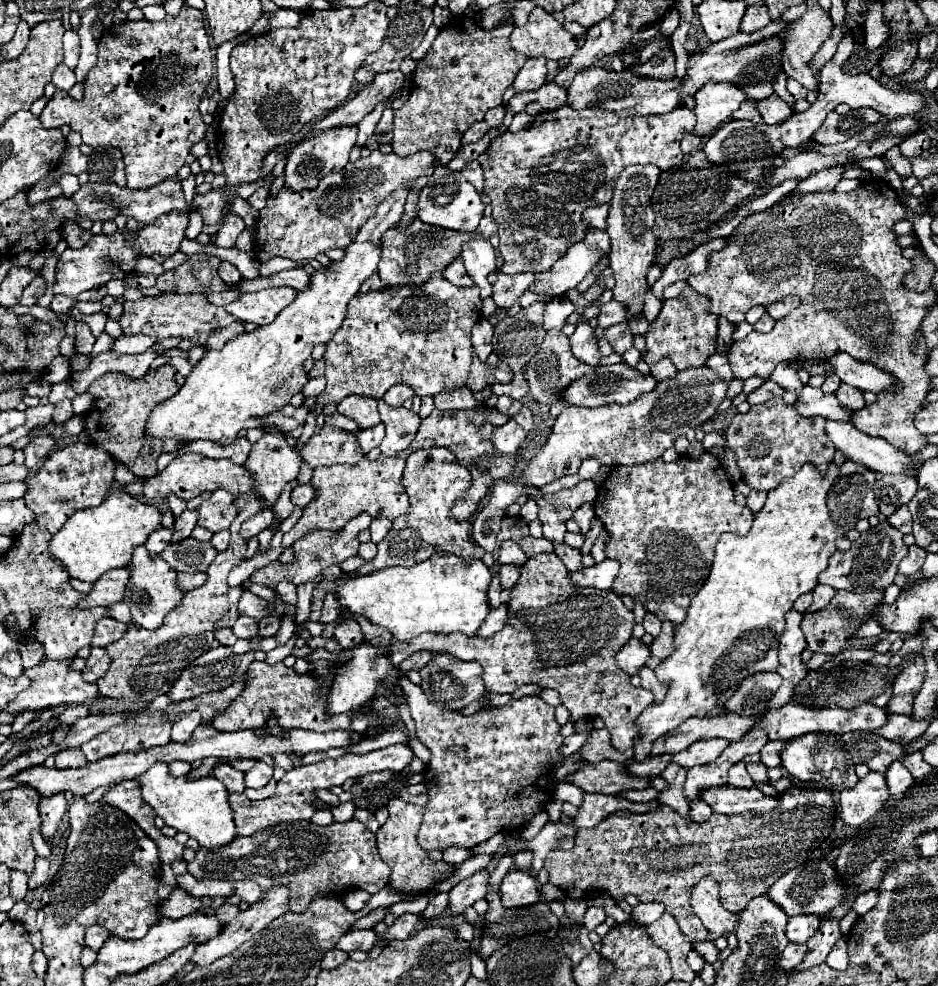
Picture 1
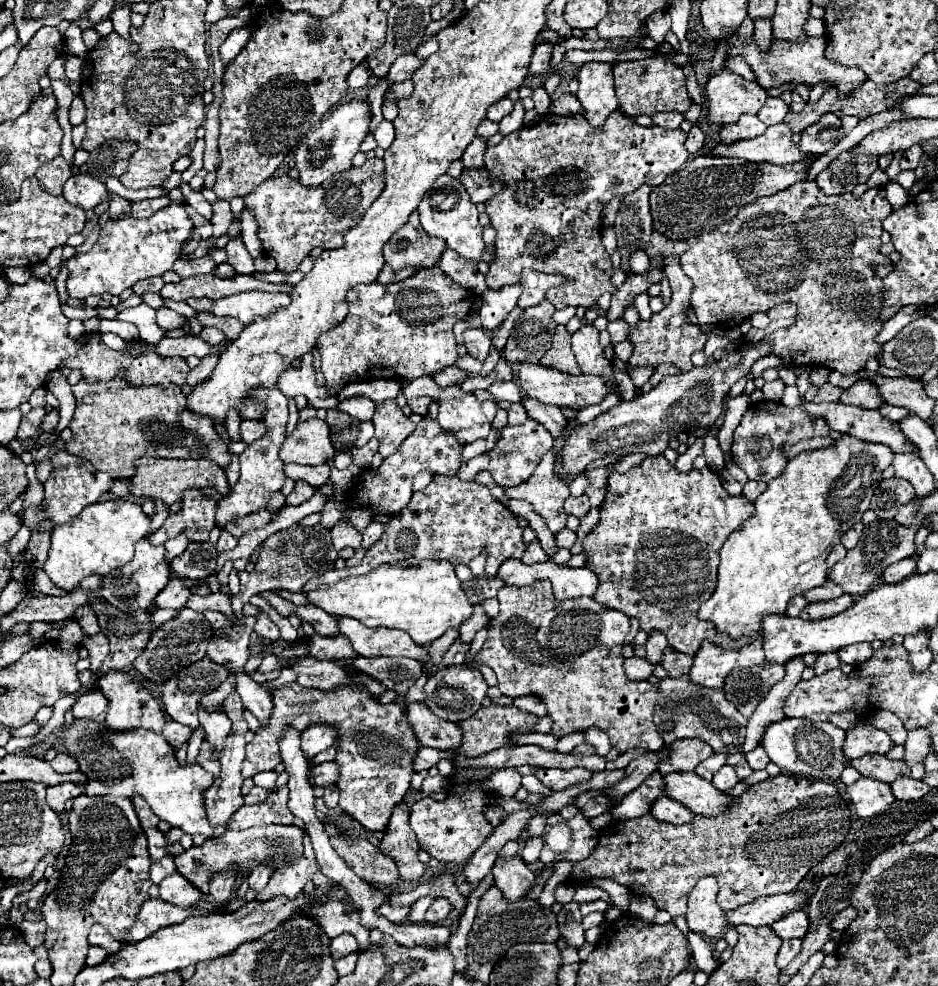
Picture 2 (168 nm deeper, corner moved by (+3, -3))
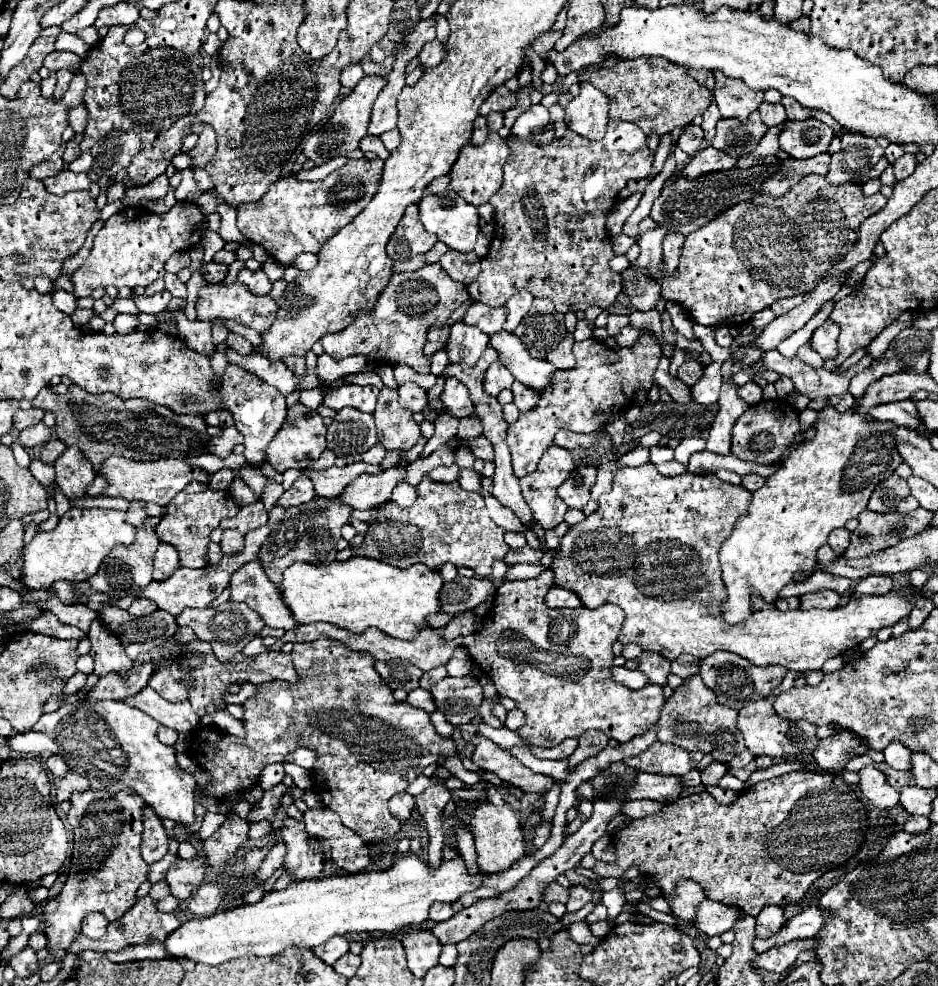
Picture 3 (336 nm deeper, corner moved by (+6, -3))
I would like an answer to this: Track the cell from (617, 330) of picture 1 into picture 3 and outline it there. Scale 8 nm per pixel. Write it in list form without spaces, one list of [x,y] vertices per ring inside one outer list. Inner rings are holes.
[[[615,314],[609,316],[609,322],[607,322],[609,336],[615,336],[615,332],[619,332],[623,326],[629,326],[629,318],[627,316],[615,316]]]

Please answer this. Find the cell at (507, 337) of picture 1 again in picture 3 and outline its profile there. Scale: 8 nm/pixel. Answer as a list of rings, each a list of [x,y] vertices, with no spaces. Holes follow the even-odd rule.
[[[535,298],[529,314],[523,318],[515,334],[527,344],[527,350],[535,358],[545,358],[551,348],[567,334],[563,314],[557,312],[548,298]]]

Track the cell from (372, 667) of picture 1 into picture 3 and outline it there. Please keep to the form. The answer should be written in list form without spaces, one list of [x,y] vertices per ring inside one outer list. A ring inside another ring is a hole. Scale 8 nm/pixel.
[[[297,748],[297,750],[293,750],[291,754],[285,756],[285,762],[293,762],[293,764],[297,764],[301,768],[307,768],[307,770],[313,768],[315,760],[317,760],[317,756],[309,748]]]

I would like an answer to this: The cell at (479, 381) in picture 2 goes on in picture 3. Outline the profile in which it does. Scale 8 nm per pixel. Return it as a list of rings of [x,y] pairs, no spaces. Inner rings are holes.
[[[499,360],[493,362],[485,372],[485,392],[489,392],[491,396],[497,396],[501,390],[511,388],[513,382],[515,382],[513,374]]]

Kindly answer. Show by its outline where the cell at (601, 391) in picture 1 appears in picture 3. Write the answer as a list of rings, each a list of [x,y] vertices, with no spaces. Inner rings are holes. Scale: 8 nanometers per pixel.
[[[501,330],[495,336],[491,336],[489,346],[497,350],[499,360],[503,362],[503,366],[509,368],[515,380],[519,380],[525,386],[537,388],[539,392],[547,386],[549,376],[555,372],[555,366],[547,360],[531,358],[531,354],[523,348],[521,338],[507,330]]]

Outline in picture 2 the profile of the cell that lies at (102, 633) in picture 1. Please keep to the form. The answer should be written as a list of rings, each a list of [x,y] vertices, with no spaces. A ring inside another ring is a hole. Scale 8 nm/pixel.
[[[82,606],[82,608],[78,608],[78,612],[76,612],[74,616],[76,616],[78,624],[84,628],[84,632],[86,632],[88,636],[94,636],[94,634],[100,632],[98,618],[96,618],[96,614],[92,612],[90,606]]]

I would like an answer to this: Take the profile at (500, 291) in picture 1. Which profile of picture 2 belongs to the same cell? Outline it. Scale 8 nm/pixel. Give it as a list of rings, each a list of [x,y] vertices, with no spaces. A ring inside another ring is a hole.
[[[510,284],[498,290],[486,290],[482,294],[484,302],[480,308],[482,328],[496,330],[502,324],[502,320],[508,316],[508,312],[516,306],[520,294],[522,294],[522,284]]]

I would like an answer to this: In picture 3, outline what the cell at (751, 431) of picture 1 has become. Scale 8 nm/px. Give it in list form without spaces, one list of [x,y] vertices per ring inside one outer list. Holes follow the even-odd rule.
[[[763,400],[751,406],[735,424],[731,452],[741,460],[753,460],[759,464],[773,464],[783,456],[793,436],[799,432],[799,414],[793,404],[785,400]]]

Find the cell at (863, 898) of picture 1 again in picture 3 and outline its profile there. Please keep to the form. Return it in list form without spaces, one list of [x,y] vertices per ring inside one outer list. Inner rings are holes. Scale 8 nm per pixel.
[[[811,906],[811,908],[805,908],[803,912],[799,912],[795,918],[787,920],[787,924],[775,932],[773,936],[761,940],[761,938],[755,938],[753,940],[753,950],[755,952],[767,952],[771,950],[773,946],[781,946],[789,940],[795,940],[795,938],[813,938],[817,936],[819,928],[827,922],[827,912],[823,912],[819,906]]]

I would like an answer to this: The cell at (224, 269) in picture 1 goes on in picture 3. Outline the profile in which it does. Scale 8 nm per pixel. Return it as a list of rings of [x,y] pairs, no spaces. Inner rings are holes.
[[[207,262],[207,264],[203,264],[203,268],[201,268],[203,278],[205,278],[207,282],[211,282],[211,284],[223,282],[225,276],[227,276],[227,272],[229,272],[229,268],[227,268],[225,264],[217,264],[217,262]]]

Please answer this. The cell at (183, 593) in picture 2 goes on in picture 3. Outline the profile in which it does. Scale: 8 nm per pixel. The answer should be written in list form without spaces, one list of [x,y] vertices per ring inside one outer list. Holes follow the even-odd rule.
[[[135,600],[127,612],[131,616],[147,616],[153,610],[155,610],[155,604],[151,604],[151,600]]]

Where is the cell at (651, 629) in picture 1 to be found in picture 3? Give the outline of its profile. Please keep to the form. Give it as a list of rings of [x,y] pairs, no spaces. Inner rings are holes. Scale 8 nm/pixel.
[[[643,652],[639,658],[639,670],[647,676],[649,684],[657,686],[667,686],[667,676],[671,674],[671,664],[669,660],[663,660],[661,656],[653,652]]]

